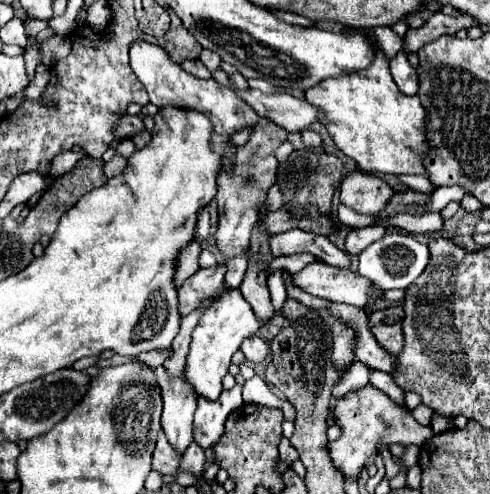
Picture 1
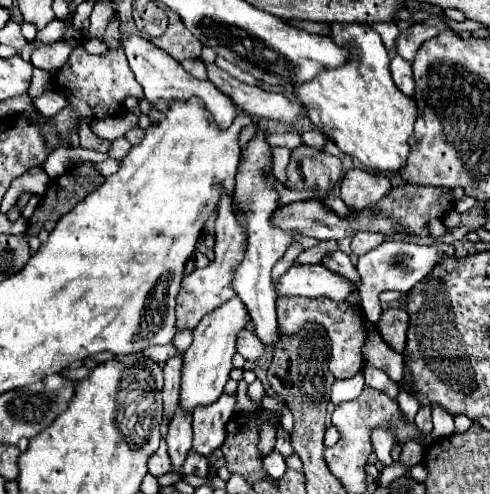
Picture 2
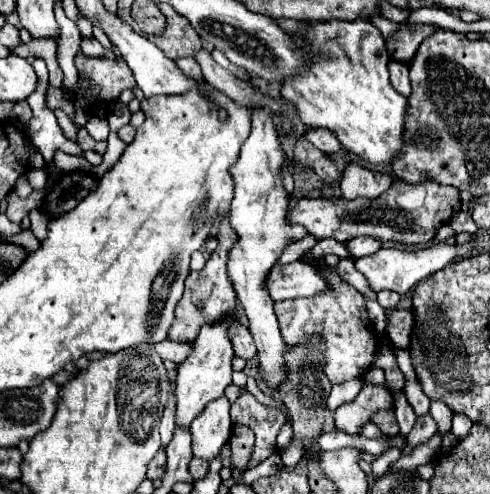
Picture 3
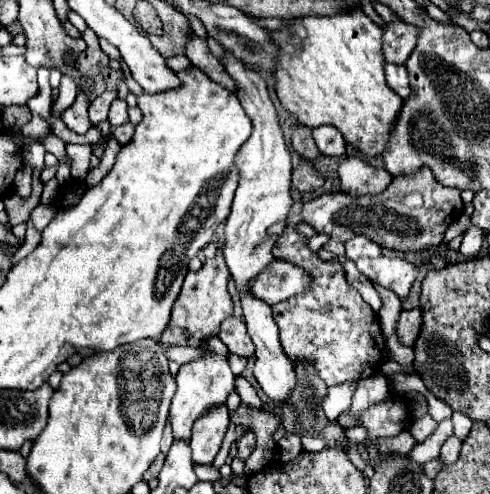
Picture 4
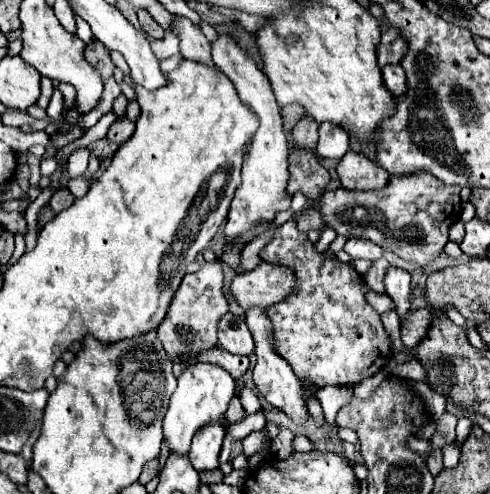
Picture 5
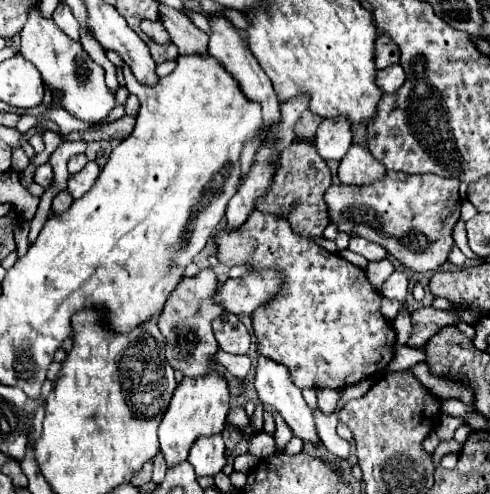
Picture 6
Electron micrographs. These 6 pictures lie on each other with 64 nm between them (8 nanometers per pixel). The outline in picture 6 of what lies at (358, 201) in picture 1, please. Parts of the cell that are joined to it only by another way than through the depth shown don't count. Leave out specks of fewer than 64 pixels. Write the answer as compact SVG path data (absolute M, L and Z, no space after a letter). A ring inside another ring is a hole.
M352 144L338 166L338 176L342 184L372 184L386 174L384 164L380 164L364 146Z

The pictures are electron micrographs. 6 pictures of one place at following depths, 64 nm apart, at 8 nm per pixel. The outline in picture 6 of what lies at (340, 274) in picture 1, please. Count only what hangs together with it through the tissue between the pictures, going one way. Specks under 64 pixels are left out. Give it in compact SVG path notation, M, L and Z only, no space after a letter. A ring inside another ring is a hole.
M250 270L244 276L230 278L222 286L218 286L216 304L220 304L226 312L232 312L232 314L252 314L252 310L262 306L268 298L272 298L280 286L282 286L282 280L274 270Z

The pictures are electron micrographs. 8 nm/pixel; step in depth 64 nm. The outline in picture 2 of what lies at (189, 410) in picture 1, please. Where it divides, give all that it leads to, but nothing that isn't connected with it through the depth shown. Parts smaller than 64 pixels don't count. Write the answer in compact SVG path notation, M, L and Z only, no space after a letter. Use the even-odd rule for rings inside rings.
M180 408L170 420L166 444L168 444L168 454L172 460L172 472L178 472L180 478L184 478L182 464L192 448L192 416L186 416Z

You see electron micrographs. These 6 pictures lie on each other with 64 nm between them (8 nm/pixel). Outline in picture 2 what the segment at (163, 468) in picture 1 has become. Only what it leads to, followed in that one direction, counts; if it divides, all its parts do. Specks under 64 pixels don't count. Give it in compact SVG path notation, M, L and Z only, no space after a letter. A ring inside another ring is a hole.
M162 440L162 444L160 444L158 452L150 456L150 460L148 460L148 472L150 472L152 476L156 476L156 478L162 476L162 474L166 474L166 472L170 472L170 458L168 458L166 442L164 442L164 440Z

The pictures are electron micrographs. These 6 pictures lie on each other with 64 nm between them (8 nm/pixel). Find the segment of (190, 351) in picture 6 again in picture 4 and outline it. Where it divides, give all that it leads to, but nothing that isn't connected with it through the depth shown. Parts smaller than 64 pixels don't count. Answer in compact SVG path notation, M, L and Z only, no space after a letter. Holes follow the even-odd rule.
M218 248L216 258L206 260L204 266L198 272L188 272L180 290L180 296L176 298L176 304L172 308L172 316L168 322L168 328L164 330L164 336L160 336L162 344L170 346L194 346L200 348L208 336L216 336L220 330L220 324L226 316L232 316L232 300L226 290L230 272L224 264L222 248Z

